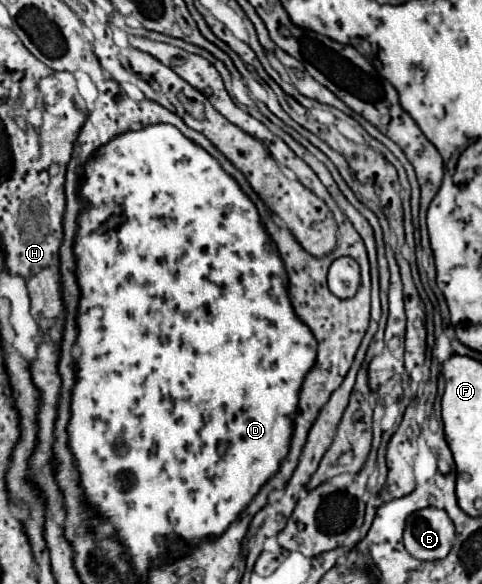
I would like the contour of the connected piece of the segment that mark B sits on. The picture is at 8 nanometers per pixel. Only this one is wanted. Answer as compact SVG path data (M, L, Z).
M423 508L407 518L403 544L417 560L441 560L455 540L455 526L445 510Z

